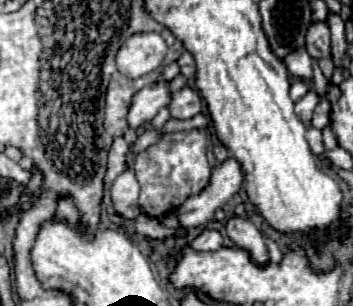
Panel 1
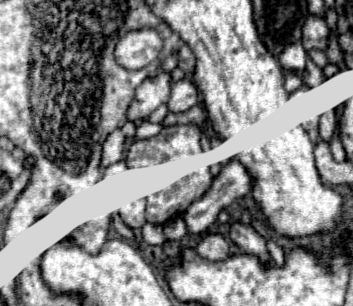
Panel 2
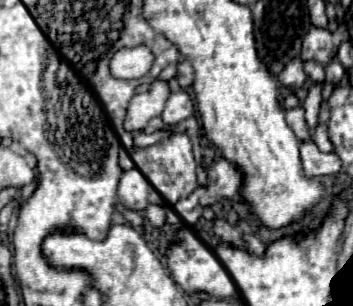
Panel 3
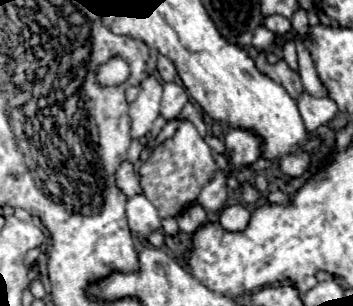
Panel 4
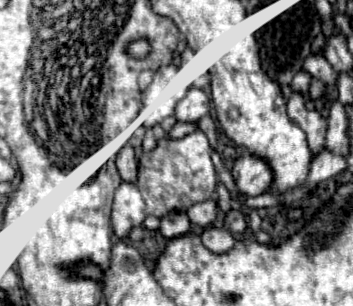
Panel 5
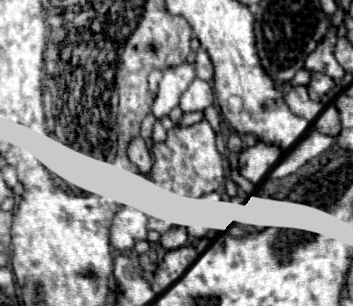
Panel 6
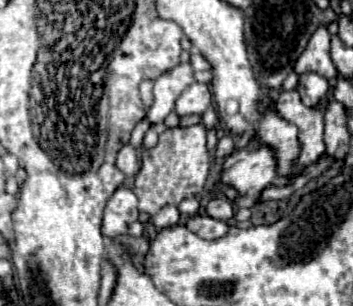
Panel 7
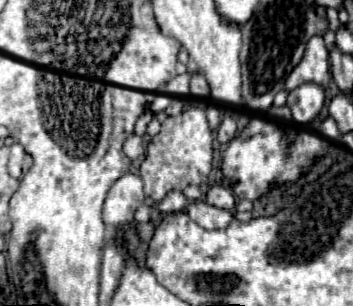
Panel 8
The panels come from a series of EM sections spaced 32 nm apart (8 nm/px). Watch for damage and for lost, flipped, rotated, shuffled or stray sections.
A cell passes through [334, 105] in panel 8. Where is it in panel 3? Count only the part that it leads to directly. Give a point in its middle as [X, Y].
[334, 73]

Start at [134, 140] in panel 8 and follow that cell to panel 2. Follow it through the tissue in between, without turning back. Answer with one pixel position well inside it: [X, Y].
[114, 148]

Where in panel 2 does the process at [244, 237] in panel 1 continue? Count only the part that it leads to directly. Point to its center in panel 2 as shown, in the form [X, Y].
[247, 240]

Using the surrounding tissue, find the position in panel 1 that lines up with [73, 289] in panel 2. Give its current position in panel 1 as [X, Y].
[68, 280]

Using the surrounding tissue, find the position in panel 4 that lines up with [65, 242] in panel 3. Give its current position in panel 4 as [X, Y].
[102, 282]

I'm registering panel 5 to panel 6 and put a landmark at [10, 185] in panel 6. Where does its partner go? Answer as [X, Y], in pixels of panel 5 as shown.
[5, 161]

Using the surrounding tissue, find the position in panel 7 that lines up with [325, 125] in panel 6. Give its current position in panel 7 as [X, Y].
[333, 144]

